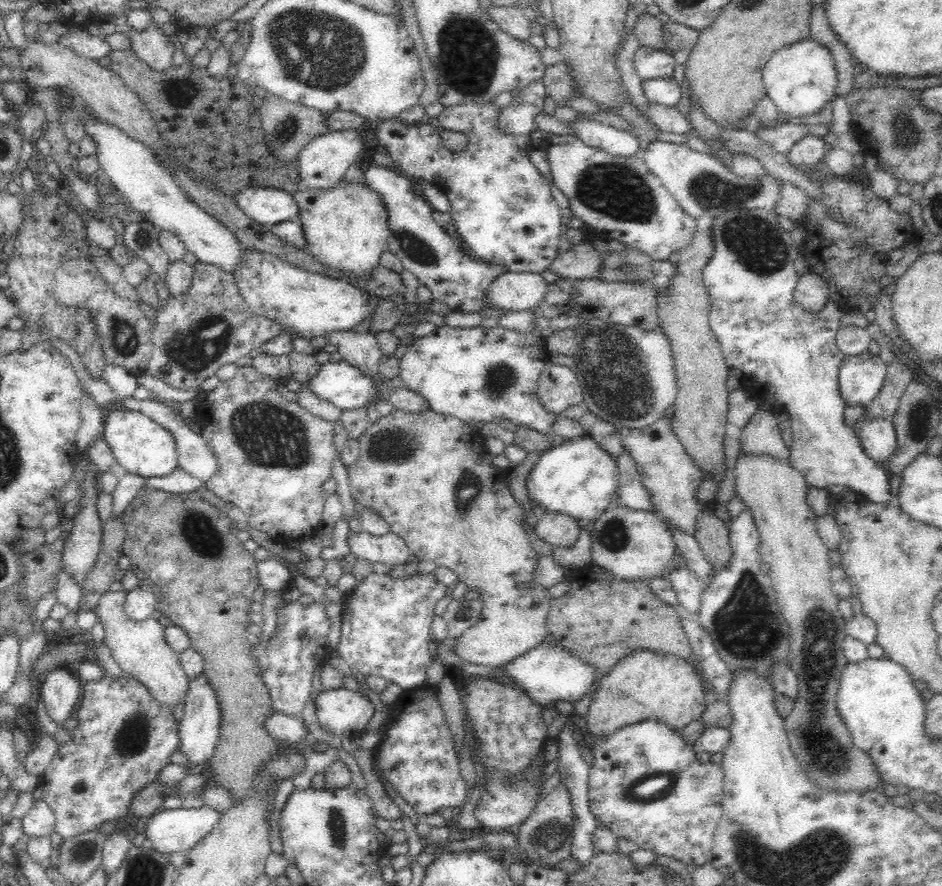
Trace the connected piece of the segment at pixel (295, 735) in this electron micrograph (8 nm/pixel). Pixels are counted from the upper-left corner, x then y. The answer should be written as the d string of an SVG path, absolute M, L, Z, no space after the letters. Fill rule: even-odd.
M278 711L272 712L272 714L266 719L266 730L274 736L276 741L286 742L290 745L304 745L304 742L308 742L310 739L310 731L304 724L302 717L294 717L280 713Z

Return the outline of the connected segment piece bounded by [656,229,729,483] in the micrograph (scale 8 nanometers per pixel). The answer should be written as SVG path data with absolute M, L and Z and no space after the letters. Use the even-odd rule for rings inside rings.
M699 230L694 233L690 248L680 250L672 254L669 261L676 264L677 274L668 281L667 293L657 298L657 315L659 318L658 330L662 331L670 341L672 356L674 359L674 370L677 382L677 394L673 405L673 416L670 420L670 430L682 446L686 453L695 461L695 466L701 470L703 481L718 482L725 479L725 448L726 424L728 412L728 389L726 389L726 377L729 366L724 360L724 355L720 350L720 345L714 337L714 333L708 322L708 312L710 312L710 301L708 301L708 291L702 280L702 268L714 253L714 241L712 241L712 231Z

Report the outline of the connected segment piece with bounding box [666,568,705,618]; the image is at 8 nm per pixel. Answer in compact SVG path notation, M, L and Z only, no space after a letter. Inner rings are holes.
M685 568L671 570L668 573L666 578L671 583L678 603L690 612L693 618L697 618L705 586L694 572L690 573Z

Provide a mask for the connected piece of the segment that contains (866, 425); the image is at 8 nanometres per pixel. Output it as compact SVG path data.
M892 418L866 419L860 422L857 433L865 454L874 460L875 464L886 465L897 446Z

